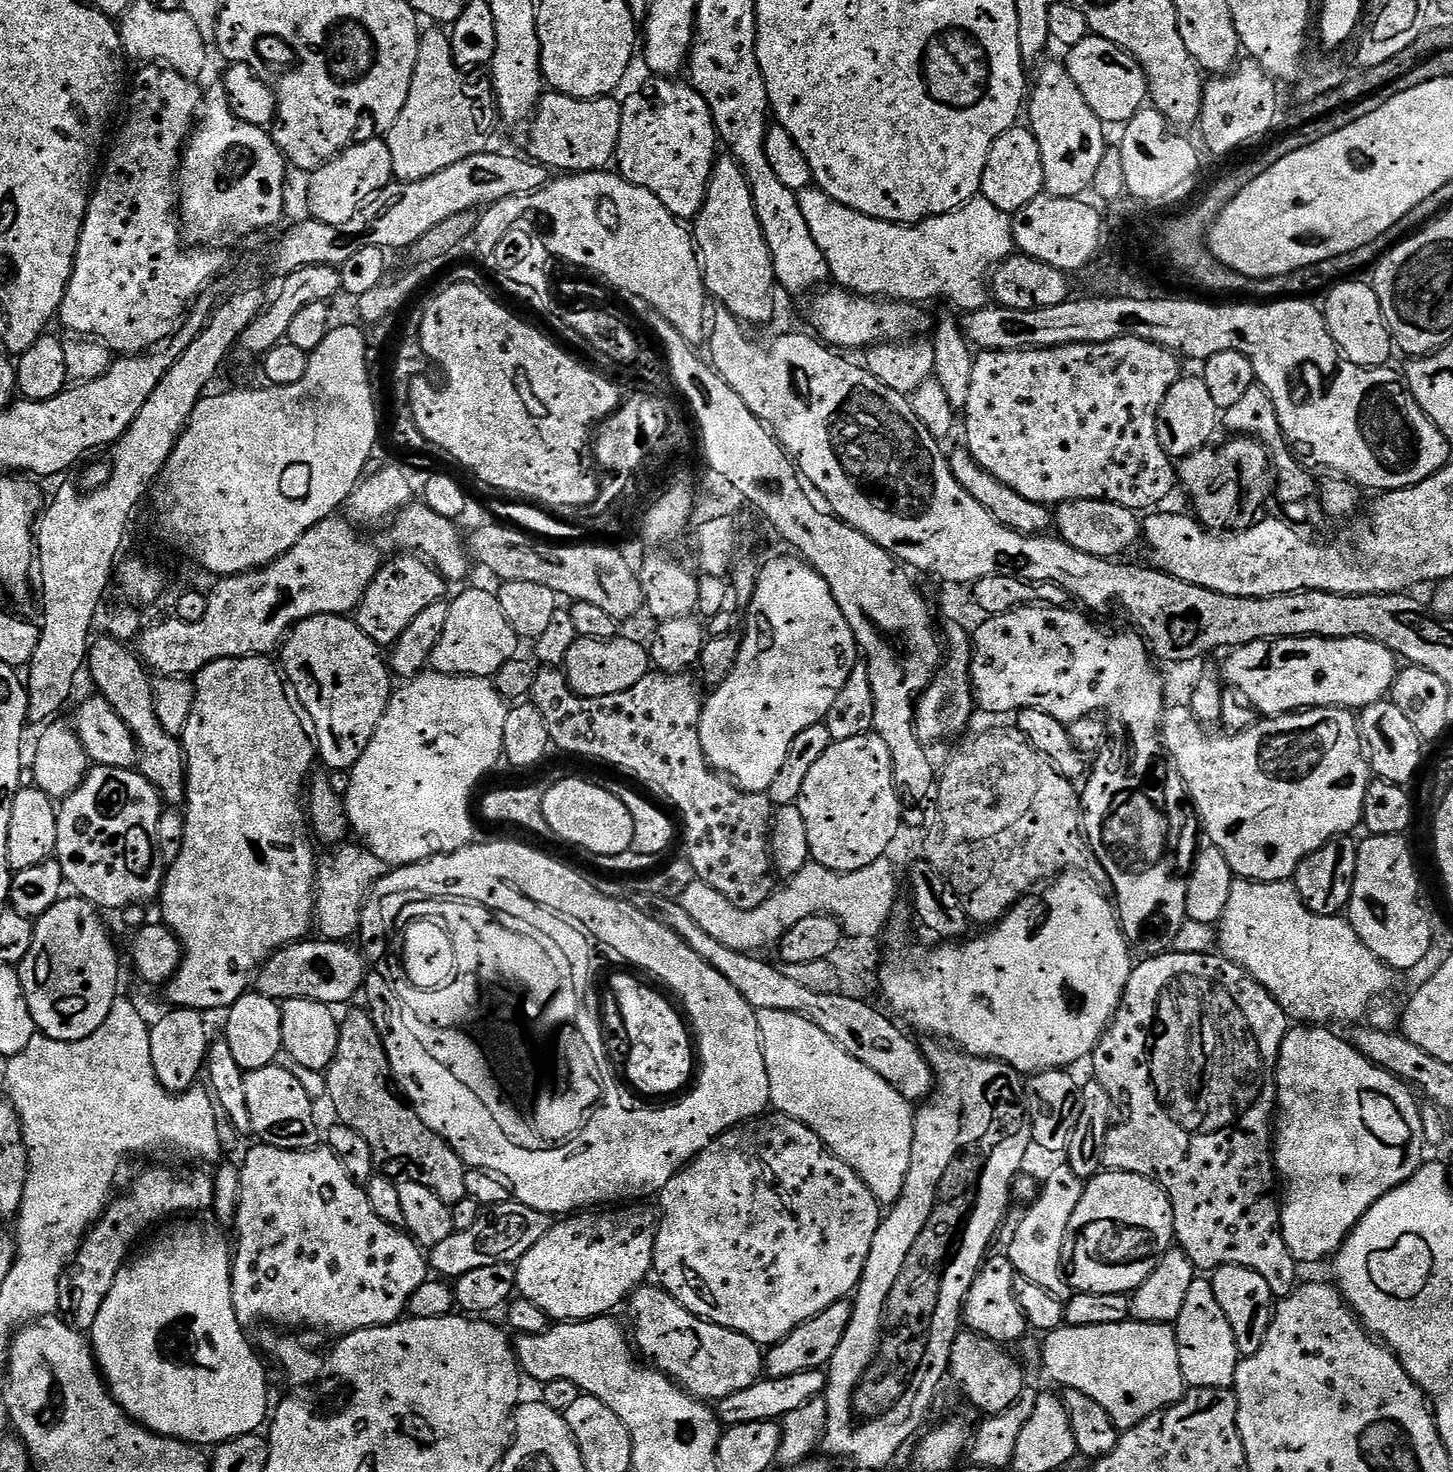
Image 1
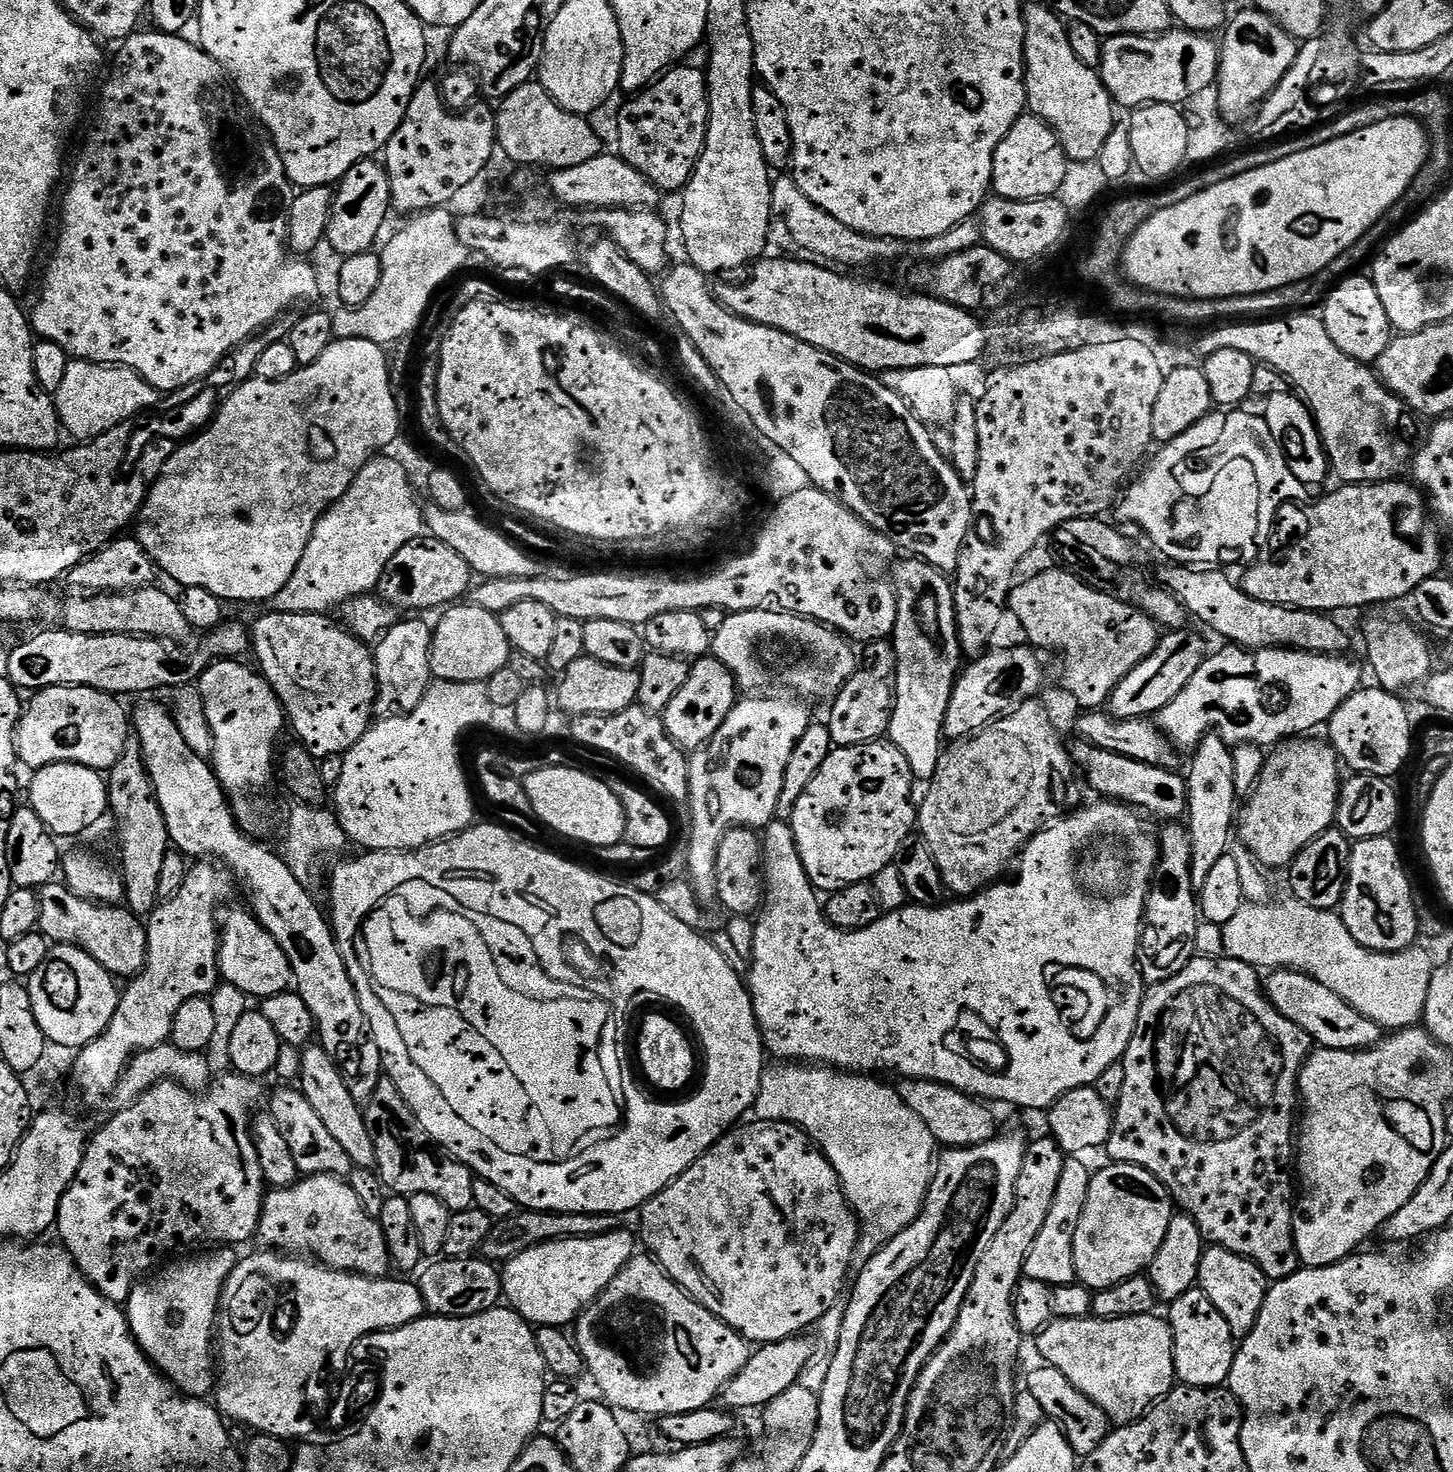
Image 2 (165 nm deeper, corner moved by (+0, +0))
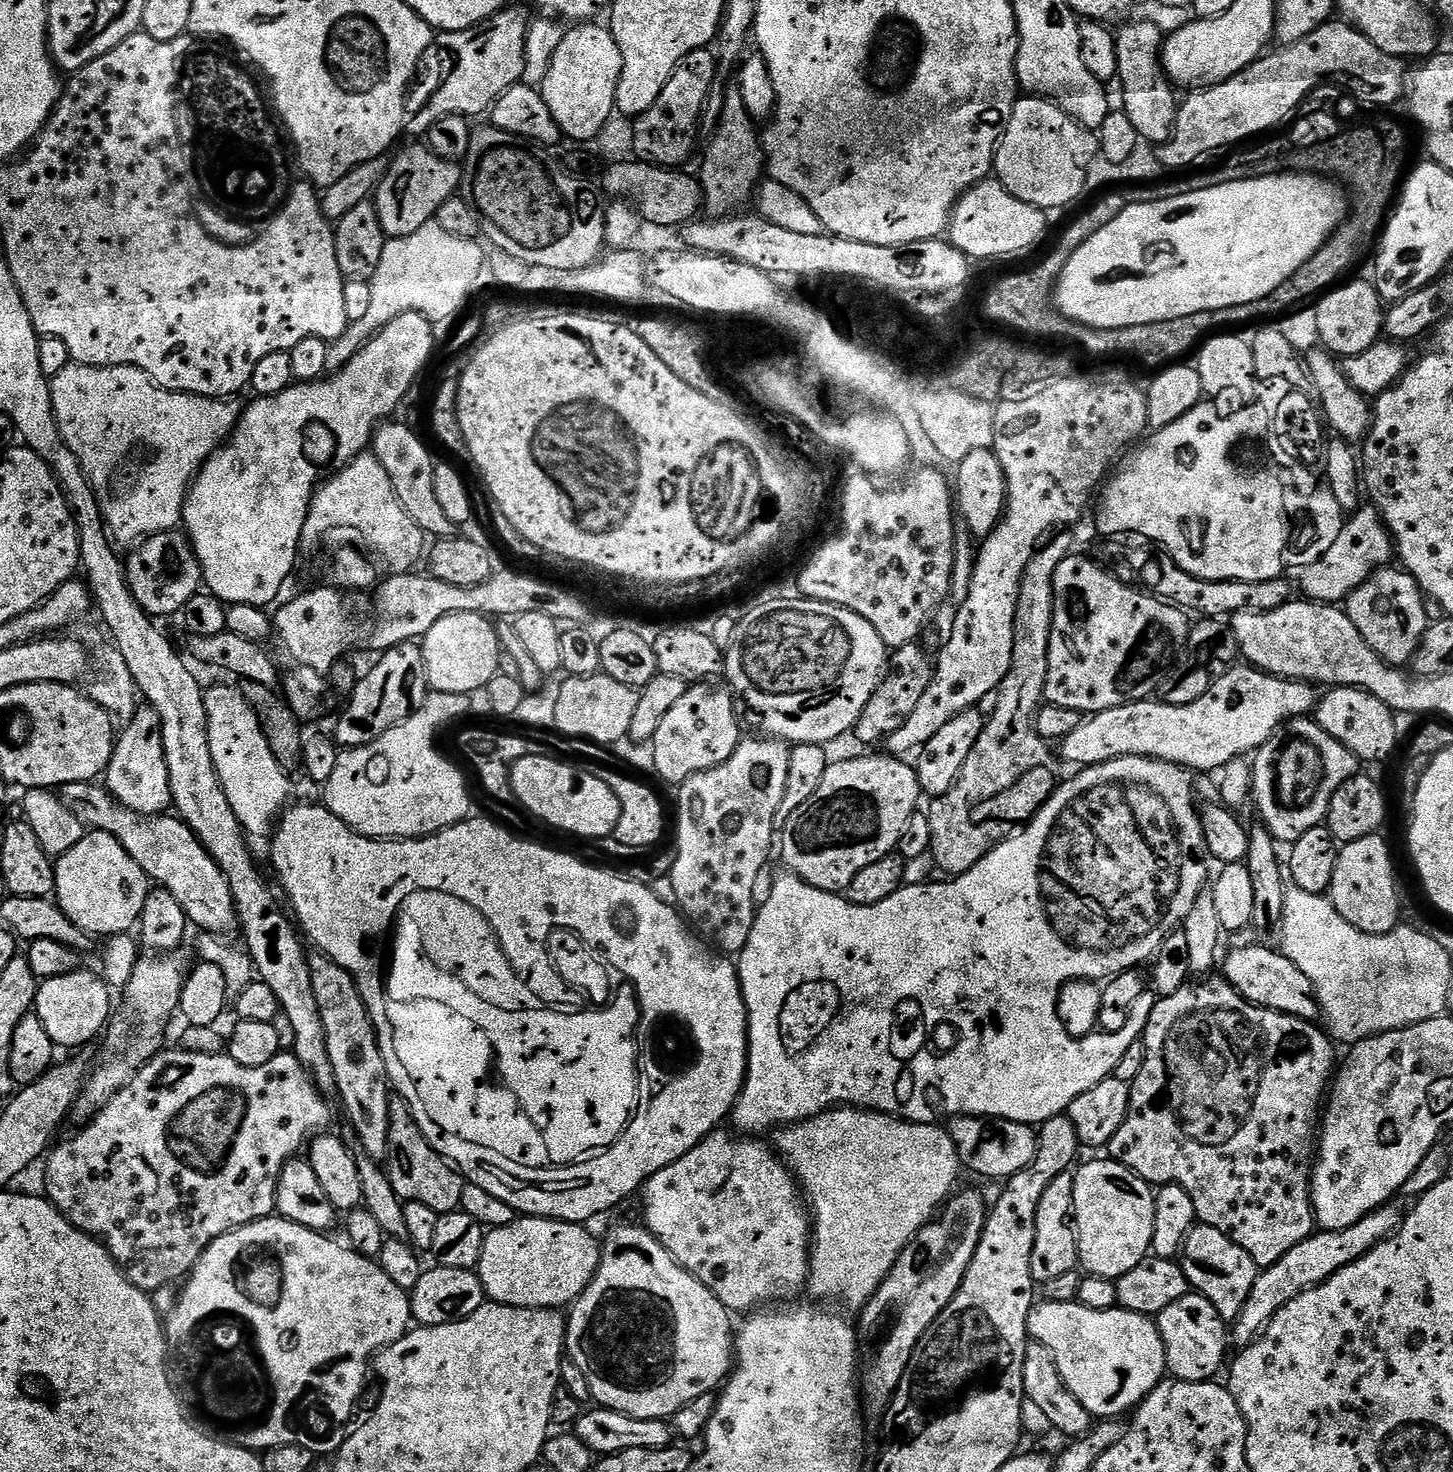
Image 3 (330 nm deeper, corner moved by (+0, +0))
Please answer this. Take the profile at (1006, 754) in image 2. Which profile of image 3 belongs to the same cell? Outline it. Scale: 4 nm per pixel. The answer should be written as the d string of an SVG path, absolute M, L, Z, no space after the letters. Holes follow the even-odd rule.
M1056 534L1051 537L1041 548L1034 554L1034 558L1030 558L1030 566L1026 566L1026 574L1022 574L1022 582L1018 590L1018 610L1016 611L1016 621L1014 622L1014 658L1010 666L1010 674L1006 674L1006 678L1001 682L998 691L995 693L994 701L996 705L992 708L992 717L989 715L984 722L984 729L978 734L978 742L974 742L974 750L970 750L970 758L966 758L966 766L962 766L962 770L958 774L958 778L954 782L954 786L946 794L935 797L931 801L932 804L926 808L926 815L930 822L930 834L932 835L931 854L936 859L936 867L942 873L949 872L949 877L955 878L961 876L966 870L970 870L977 864L979 860L986 855L992 848L996 847L1000 841L1005 840L1007 836L1013 835L1021 826L1028 823L1035 816L1036 811L1048 801L1050 793L1053 791L1052 772L1048 767L1052 764L1052 756L1054 760L1054 752L1050 749L1049 741L1043 740L1036 733L1036 714L1040 711L1045 703L1044 687L1046 686L1046 674L1048 673L1048 655L1050 654L1050 630L1052 629L1052 619L1054 618L1054 570L1058 570L1058 566L1062 566L1062 562L1073 551L1072 540L1068 534Z

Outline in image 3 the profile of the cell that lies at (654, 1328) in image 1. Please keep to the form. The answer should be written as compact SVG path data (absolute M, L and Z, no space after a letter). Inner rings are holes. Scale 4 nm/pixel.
M624 1224L621 1228L609 1230L608 1237L603 1237L602 1240L598 1270L591 1282L588 1283L588 1289L571 1305L570 1311L572 1313L567 1313L566 1316L566 1356L567 1359L575 1362L578 1370L582 1370L582 1374L586 1374L586 1382L590 1382L592 1400L599 1407L621 1412L630 1418L668 1420L676 1415L679 1408L685 1408L690 1402L702 1398L702 1394L715 1393L733 1371L734 1324L732 1328L733 1317L730 1315L728 1307L722 1302L718 1302L718 1298L714 1298L714 1294L710 1290L706 1290L706 1286L702 1286L702 1282L698 1282L698 1278L694 1278L687 1272L643 1226L635 1228L632 1224Z

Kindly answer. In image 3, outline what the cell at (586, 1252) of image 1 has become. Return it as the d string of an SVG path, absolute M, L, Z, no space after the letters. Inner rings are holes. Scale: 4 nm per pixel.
M521 1215L510 1226L493 1228L485 1235L478 1275L489 1301L515 1308L563 1309L571 1305L588 1289L588 1283L600 1265L599 1239L587 1232L584 1224L567 1224L564 1220L549 1220L547 1216Z

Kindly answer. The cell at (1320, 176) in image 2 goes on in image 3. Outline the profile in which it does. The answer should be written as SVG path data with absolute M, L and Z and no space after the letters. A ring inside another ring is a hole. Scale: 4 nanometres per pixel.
M1279 172L1276 176L1250 178L1238 182L1226 182L1210 190L1194 190L1178 198L1166 198L1158 202L1145 200L1142 204L1128 204L1122 214L1118 214L1098 234L1086 238L1078 250L1066 262L1062 274L1056 279L1054 304L1061 316L1073 324L1085 324L1087 328L1118 330L1126 326L1146 326L1154 322L1166 322L1170 318L1186 318L1199 312L1226 310L1230 306L1246 306L1246 302L1258 302L1269 296L1286 278L1290 278L1303 264L1310 262L1314 254L1334 235L1337 228L1348 219L1350 200L1345 189L1337 186L1331 179L1302 172Z

